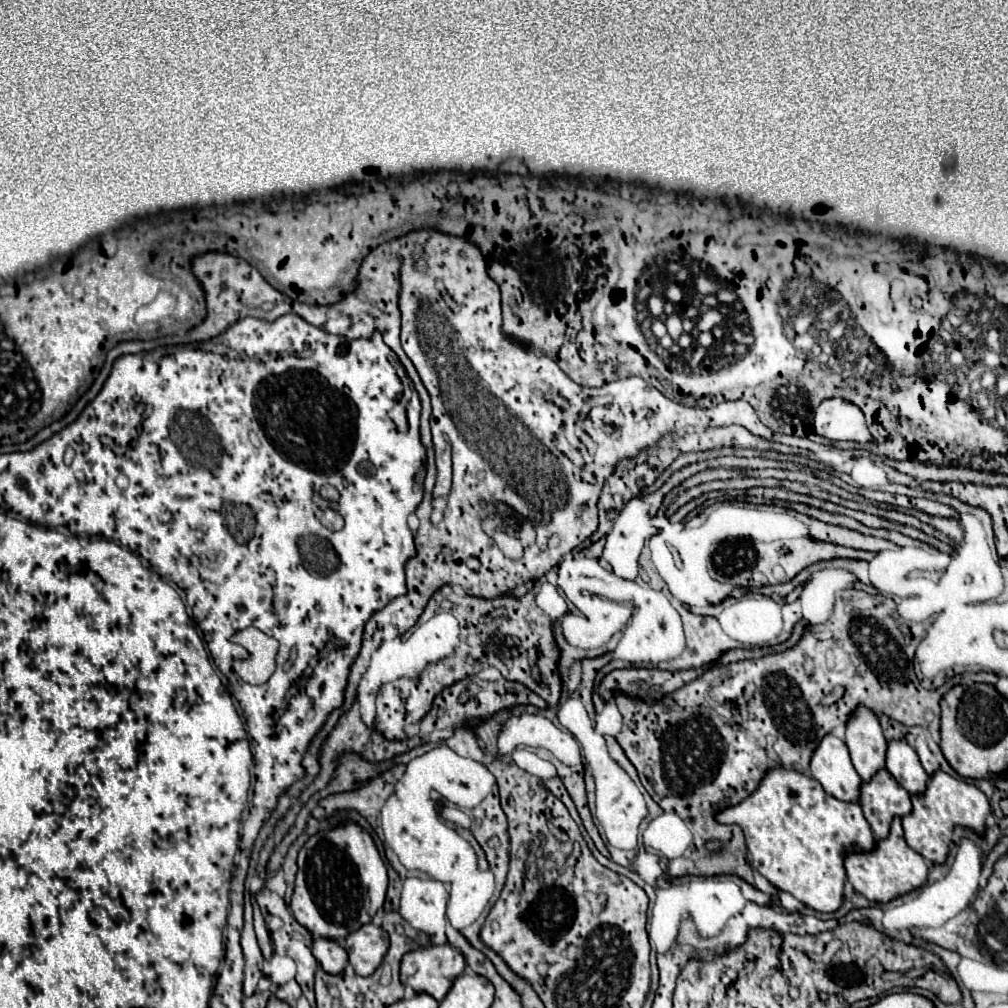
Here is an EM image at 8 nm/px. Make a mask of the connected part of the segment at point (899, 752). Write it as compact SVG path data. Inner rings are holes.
M907 741L887 743L887 771L897 779L897 783L909 793L923 793L929 775L917 761L917 753Z

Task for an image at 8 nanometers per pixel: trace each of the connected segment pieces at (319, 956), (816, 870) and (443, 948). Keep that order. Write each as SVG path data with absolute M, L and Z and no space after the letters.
M317 937L313 941L313 955L315 959L321 963L321 967L327 973L341 973L347 967L347 953L345 949L333 941L333 939L325 939L325 937Z
M785 767L769 769L761 779L759 787L739 805L721 809L717 813L717 821L735 823L743 829L747 849L751 853L751 863L769 883L773 883L781 891L791 893L795 899L821 913L833 913L843 903L843 883L845 883L843 857L855 851L869 851L875 845L871 827L863 817L859 803L839 801L827 795L821 783L815 781L811 775Z
M449 943L417 947L401 961L401 981L403 985L411 985L415 991L425 991L441 1001L451 989L453 979L461 975L463 969L463 953Z

